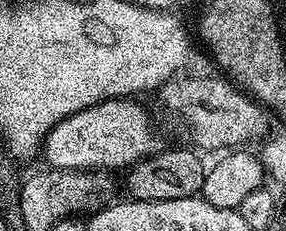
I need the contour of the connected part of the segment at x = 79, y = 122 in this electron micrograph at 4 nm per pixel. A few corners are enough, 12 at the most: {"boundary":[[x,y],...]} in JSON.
{"boundary":[[111,98],[55,124],[54,170],[110,172],[162,149],[148,112]]}

